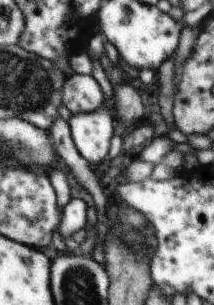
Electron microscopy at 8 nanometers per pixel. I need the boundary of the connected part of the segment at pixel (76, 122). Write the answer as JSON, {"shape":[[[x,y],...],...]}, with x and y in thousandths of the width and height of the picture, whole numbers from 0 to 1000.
{"shape":[[[421,190],[435,210],[435,252],[486,298],[486,334],[458,361],[430,367],[355,367],[318,393],[332,449],[383,518],[449,551],[505,511],[514,459],[533,439],[537,387],[514,367],[528,351],[528,282],[477,226],[477,210],[449,190]]]}

